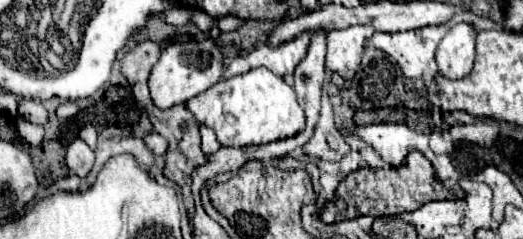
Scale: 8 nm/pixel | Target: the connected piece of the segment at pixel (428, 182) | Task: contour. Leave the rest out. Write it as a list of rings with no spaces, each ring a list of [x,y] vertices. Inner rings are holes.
[[[410,152],[404,158],[402,166],[392,168],[360,168],[350,172],[340,186],[336,188],[336,196],[332,200],[334,206],[334,220],[350,220],[358,216],[398,216],[404,212],[414,212],[422,204],[436,200],[436,190],[440,190],[442,184],[436,180],[434,166],[428,158],[424,158],[420,152]]]

